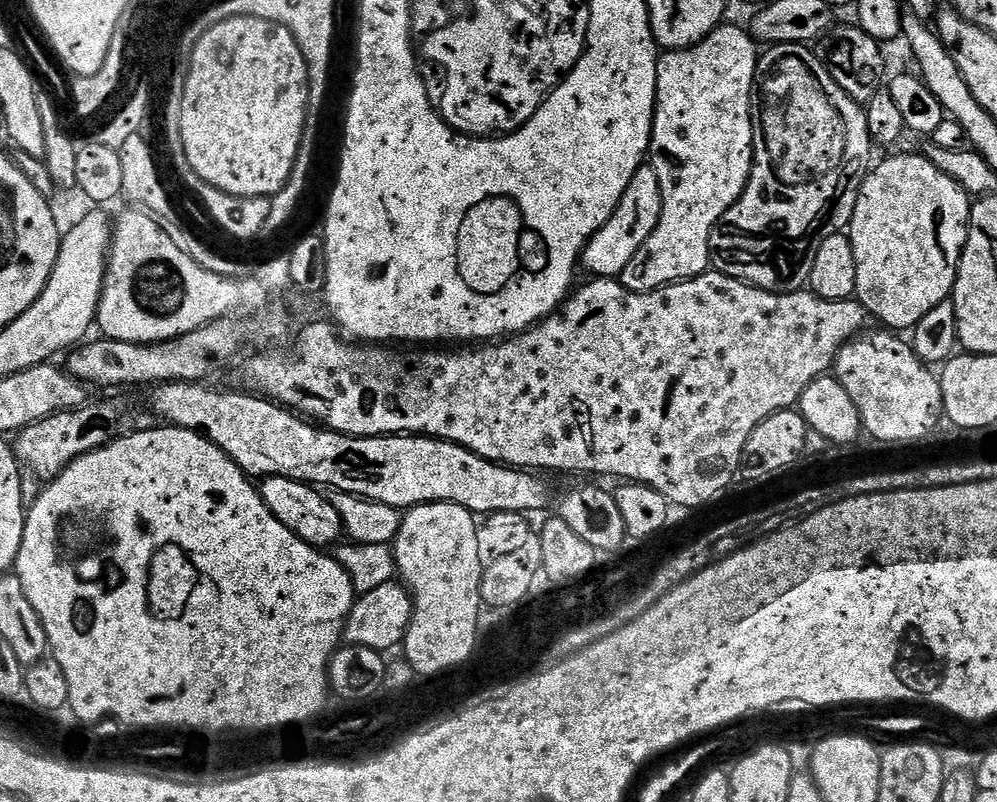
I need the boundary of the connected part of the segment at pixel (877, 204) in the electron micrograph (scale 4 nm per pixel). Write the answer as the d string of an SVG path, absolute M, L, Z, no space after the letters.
M918 154L918 156L892 156L889 160L882 161L877 168L875 165L868 175L864 177L850 225L854 262L858 266L855 299L860 301L861 306L867 310L869 317L876 319L877 316L885 324L881 325L888 330L900 330L896 328L911 330L915 328L919 320L926 318L926 314L930 314L930 310L934 310L934 306L938 306L943 300L949 299L952 289L956 286L956 271L960 268L960 255L963 254L966 246L968 221L971 219L972 204L970 203L970 196L951 177L943 173L937 166L934 166L933 162L928 160L924 154Z

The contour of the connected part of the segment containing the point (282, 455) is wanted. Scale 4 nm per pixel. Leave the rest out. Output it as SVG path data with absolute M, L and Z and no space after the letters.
M185 382L183 384L157 384L151 389L152 392L148 396L147 407L150 411L159 416L161 421L167 422L169 425L177 428L189 428L192 432L199 432L201 436L207 436L211 444L217 444L232 461L243 470L245 474L252 478L263 478L266 476L281 476L282 478L290 478L291 480L303 480L305 484L313 486L324 486L320 484L329 484L329 489L338 492L348 492L352 496L362 496L365 500L377 500L391 508L399 508L407 510L416 507L418 504L457 504L462 506L468 512L473 514L499 514L499 513L517 513L524 512L540 512L552 500L552 492L548 489L548 484L543 480L543 475L533 474L528 470L521 470L511 466L502 464L493 464L491 460L482 458L478 454L474 454L470 450L466 450L462 446L450 443L449 440L438 440L431 436L423 434L397 434L395 436L346 436L342 432L334 432L323 426L315 426L313 423L307 422L293 411L265 398L260 394L249 394L244 392L219 392L216 388L204 388L200 382Z

